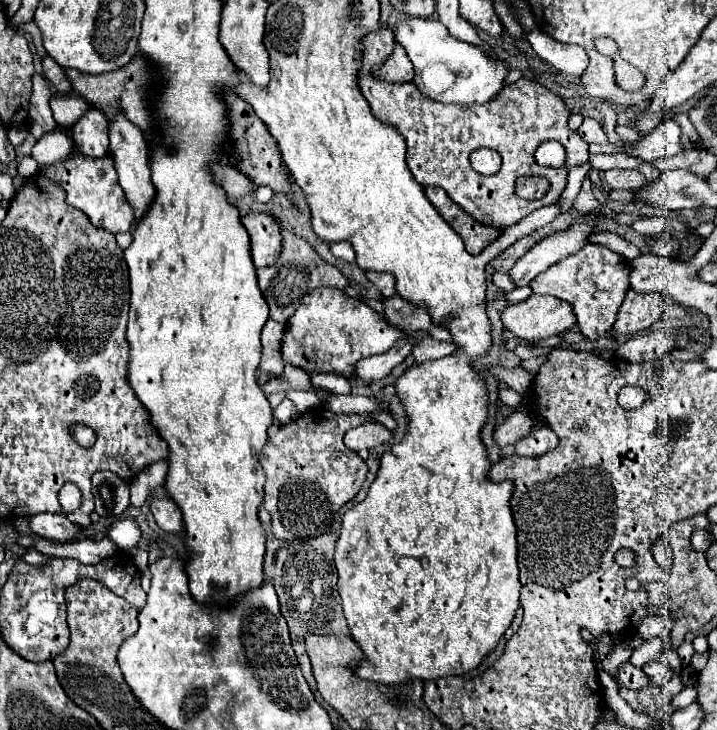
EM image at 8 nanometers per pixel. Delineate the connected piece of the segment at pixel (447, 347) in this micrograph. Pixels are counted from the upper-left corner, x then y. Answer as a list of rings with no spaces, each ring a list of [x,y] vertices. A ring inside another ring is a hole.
[[[426,338],[426,342],[418,342],[418,346],[414,348],[414,360],[416,362],[426,362],[426,360],[436,360],[436,358],[444,358],[450,356],[450,352],[454,352],[456,346],[450,342],[440,342],[434,338]]]

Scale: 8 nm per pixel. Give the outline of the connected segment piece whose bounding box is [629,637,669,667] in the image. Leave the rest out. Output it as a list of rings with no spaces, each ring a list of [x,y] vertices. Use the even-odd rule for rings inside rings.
[[[660,637],[648,639],[641,647],[633,651],[629,662],[636,667],[643,667],[646,663],[657,660],[668,643],[669,639]]]

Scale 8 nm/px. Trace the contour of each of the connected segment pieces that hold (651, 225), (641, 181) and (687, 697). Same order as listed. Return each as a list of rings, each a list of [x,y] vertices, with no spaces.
[[[656,212],[656,214],[652,214],[652,216],[642,216],[642,218],[638,218],[638,220],[634,220],[632,224],[630,224],[638,234],[642,234],[642,236],[660,236],[662,232],[664,232],[664,228],[666,228],[666,216],[664,214],[660,214],[660,212]]]
[[[608,170],[606,172],[606,182],[612,190],[640,190],[642,186],[646,186],[646,178],[638,172],[638,170]]]
[[[694,686],[684,688],[684,690],[674,698],[674,708],[684,708],[684,706],[692,704],[692,702],[696,700],[696,696],[698,696],[698,690],[696,690]]]

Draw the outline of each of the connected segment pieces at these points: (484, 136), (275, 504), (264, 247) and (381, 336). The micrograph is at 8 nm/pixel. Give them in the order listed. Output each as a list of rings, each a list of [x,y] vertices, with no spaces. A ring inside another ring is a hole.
[[[390,28],[374,30],[362,36],[362,66],[358,70],[358,88],[368,100],[374,116],[394,124],[404,136],[408,146],[407,166],[414,180],[418,180],[422,186],[444,188],[446,194],[472,218],[500,228],[508,228],[530,212],[554,204],[567,184],[568,170],[538,166],[534,162],[534,150],[548,140],[570,144],[572,148],[588,148],[588,144],[584,144],[582,138],[578,138],[578,134],[568,128],[570,110],[566,104],[556,94],[550,94],[550,90],[544,86],[526,78],[502,88],[498,98],[492,98],[488,104],[474,106],[438,104],[426,98],[414,84],[378,82],[370,74],[370,68],[374,64],[382,64],[382,60],[390,56],[392,36],[394,34]],[[478,148],[492,148],[502,156],[502,168],[496,174],[482,176],[472,170],[470,154]],[[520,176],[548,178],[552,188],[536,202],[522,200],[514,194],[514,182]]]
[[[314,408],[288,424],[270,426],[268,442],[258,460],[266,470],[264,508],[272,514],[272,532],[276,538],[308,540],[324,534],[332,526],[334,514],[358,494],[368,466],[356,452],[344,446],[344,434],[366,422],[374,422],[374,418]]]
[[[250,212],[242,216],[240,222],[250,236],[250,254],[252,254],[254,266],[262,268],[262,266],[274,264],[278,258],[278,252],[282,250],[280,228],[276,220],[268,214]]]
[[[318,288],[306,294],[298,310],[290,316],[282,334],[280,354],[284,364],[302,368],[304,372],[334,372],[354,378],[358,360],[382,354],[402,338],[402,330],[390,326],[366,302],[350,298],[340,288]]]

